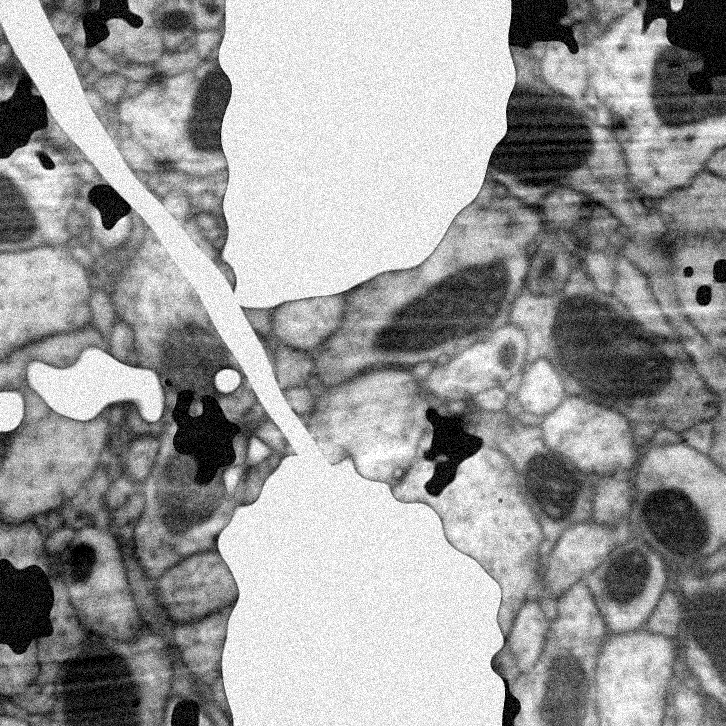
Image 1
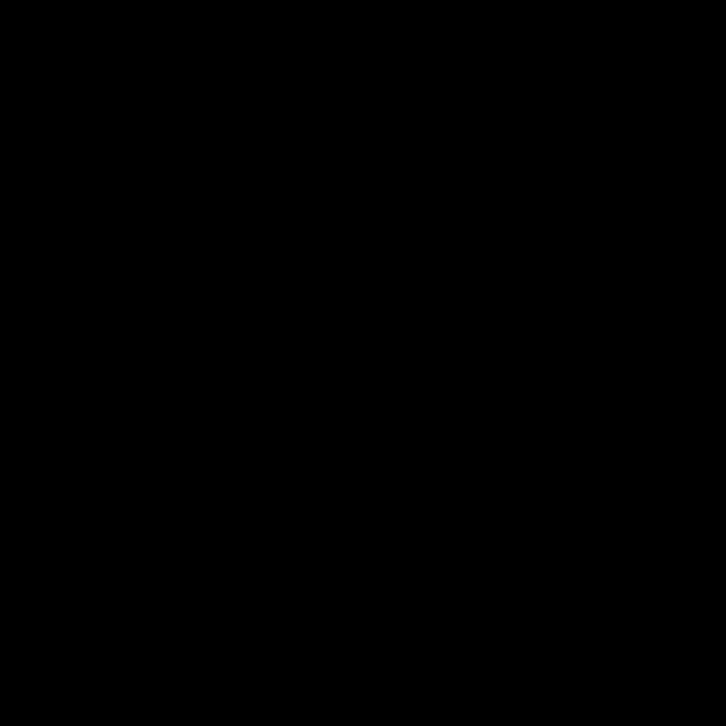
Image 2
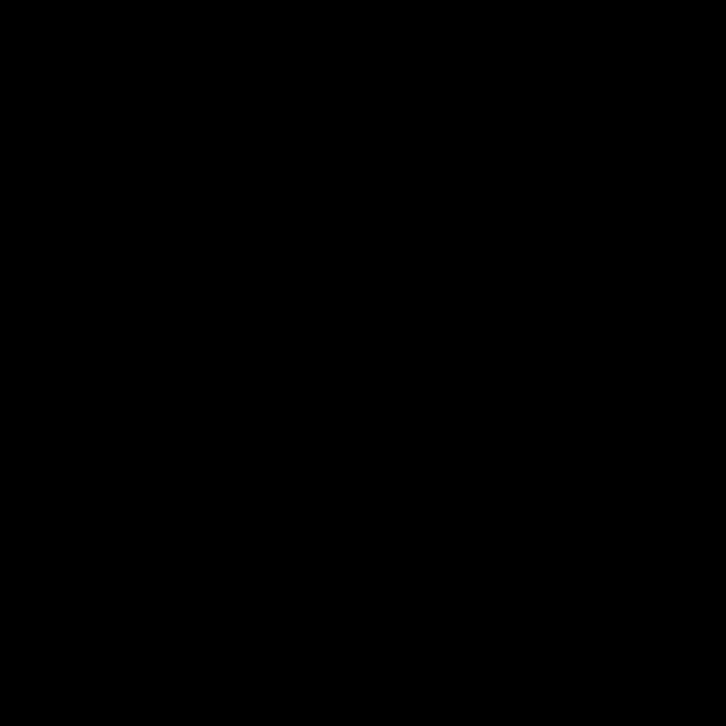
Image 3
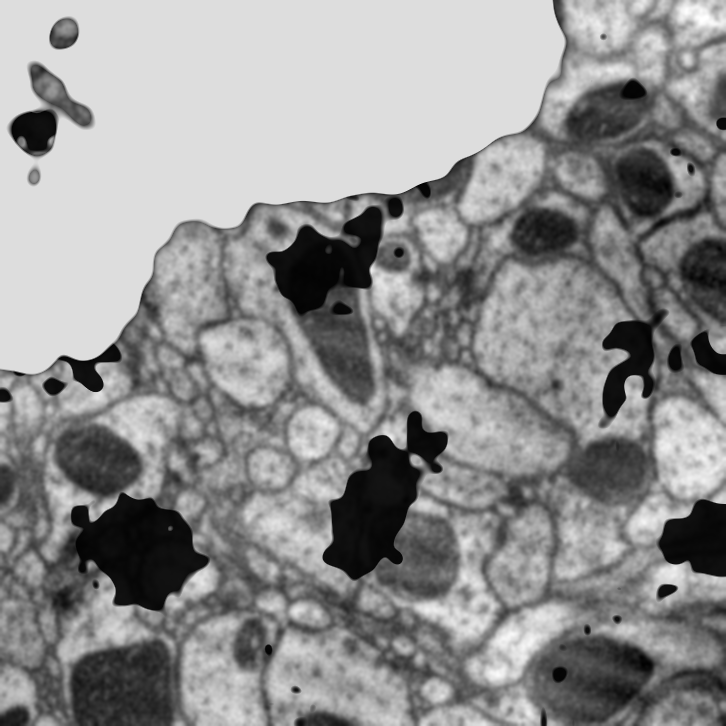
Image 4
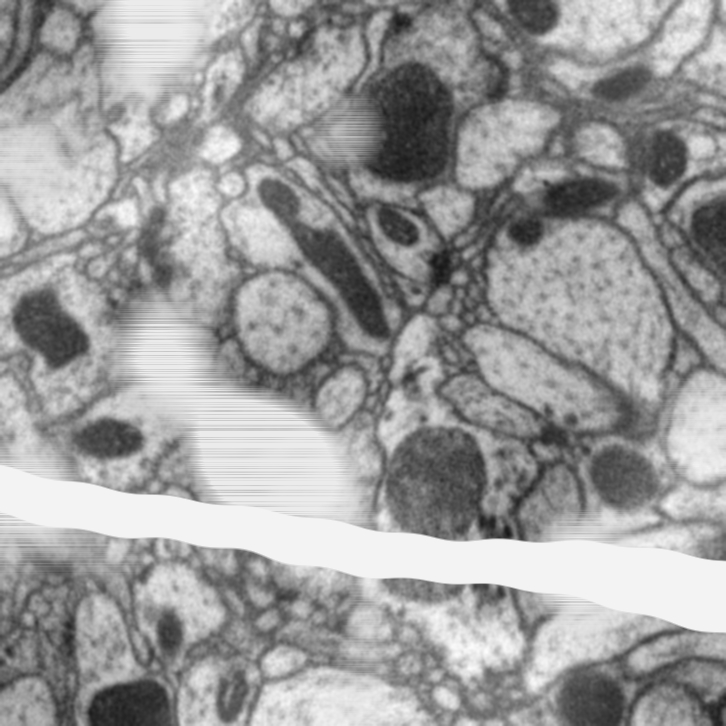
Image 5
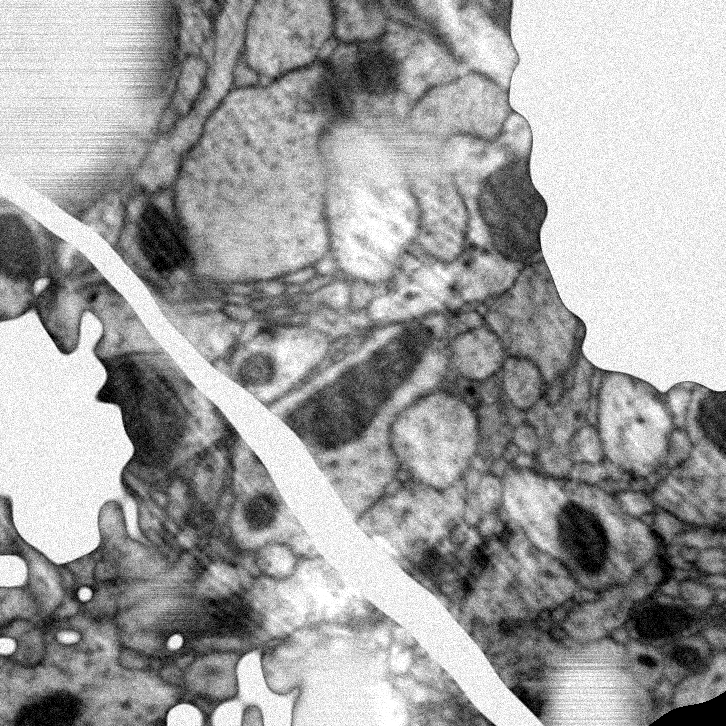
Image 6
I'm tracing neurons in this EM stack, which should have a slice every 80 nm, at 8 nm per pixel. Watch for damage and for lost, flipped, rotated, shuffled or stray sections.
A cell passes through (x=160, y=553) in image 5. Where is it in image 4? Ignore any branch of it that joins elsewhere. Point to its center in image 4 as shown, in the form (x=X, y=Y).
(x=190, y=503)

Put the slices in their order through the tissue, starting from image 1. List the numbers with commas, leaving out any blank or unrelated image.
1, 4, 6, 5

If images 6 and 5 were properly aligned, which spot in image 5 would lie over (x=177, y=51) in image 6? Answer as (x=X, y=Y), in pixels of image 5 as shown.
(x=725, y=275)

